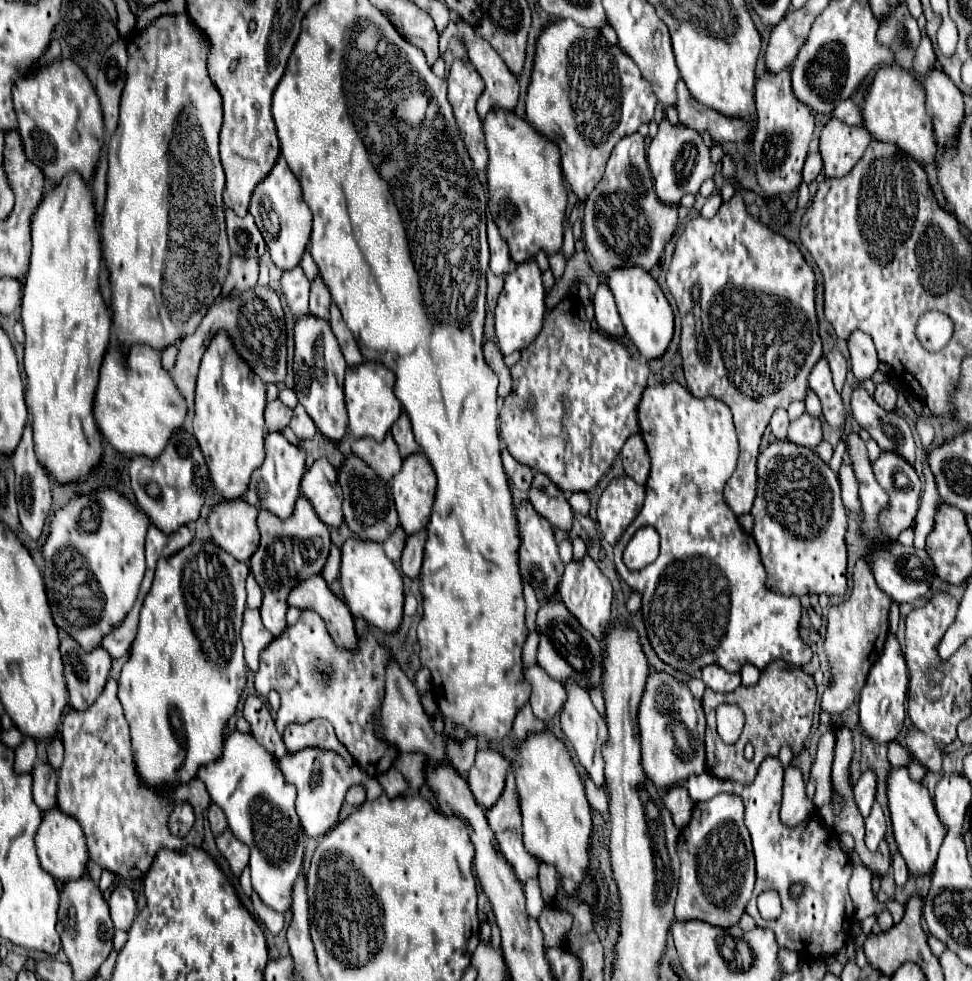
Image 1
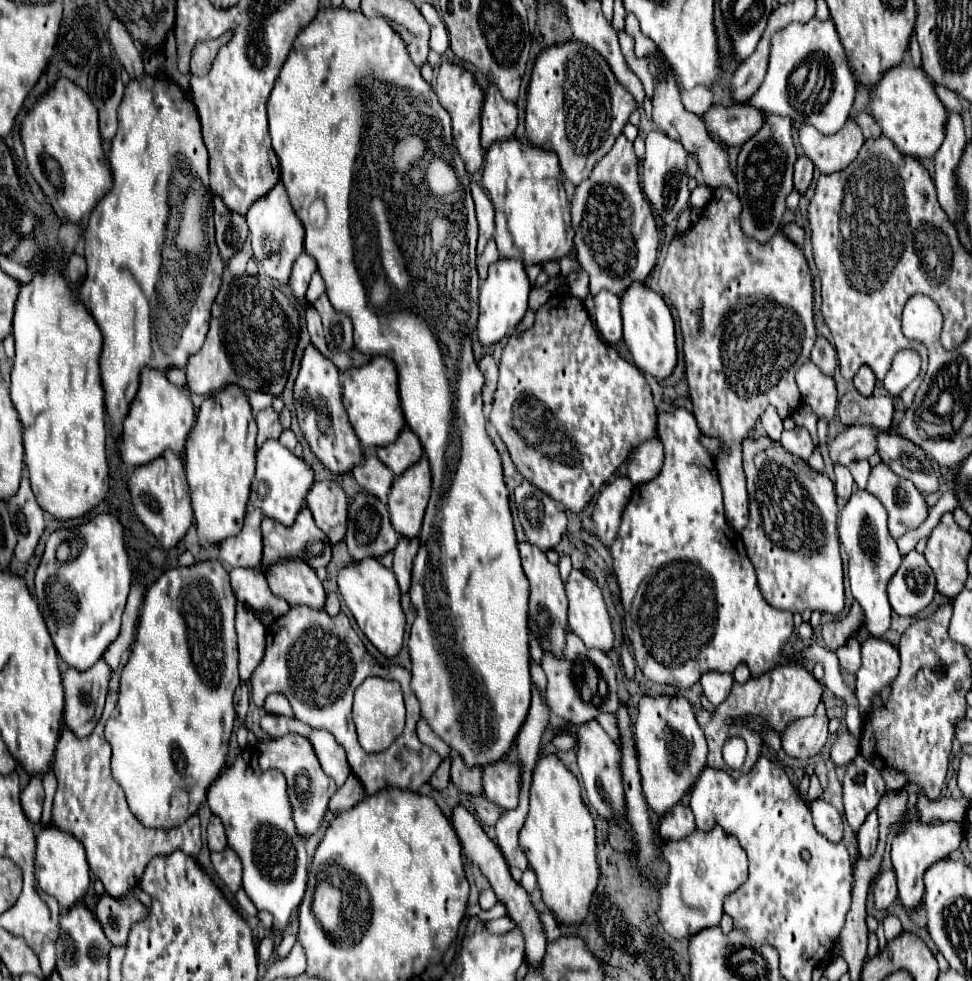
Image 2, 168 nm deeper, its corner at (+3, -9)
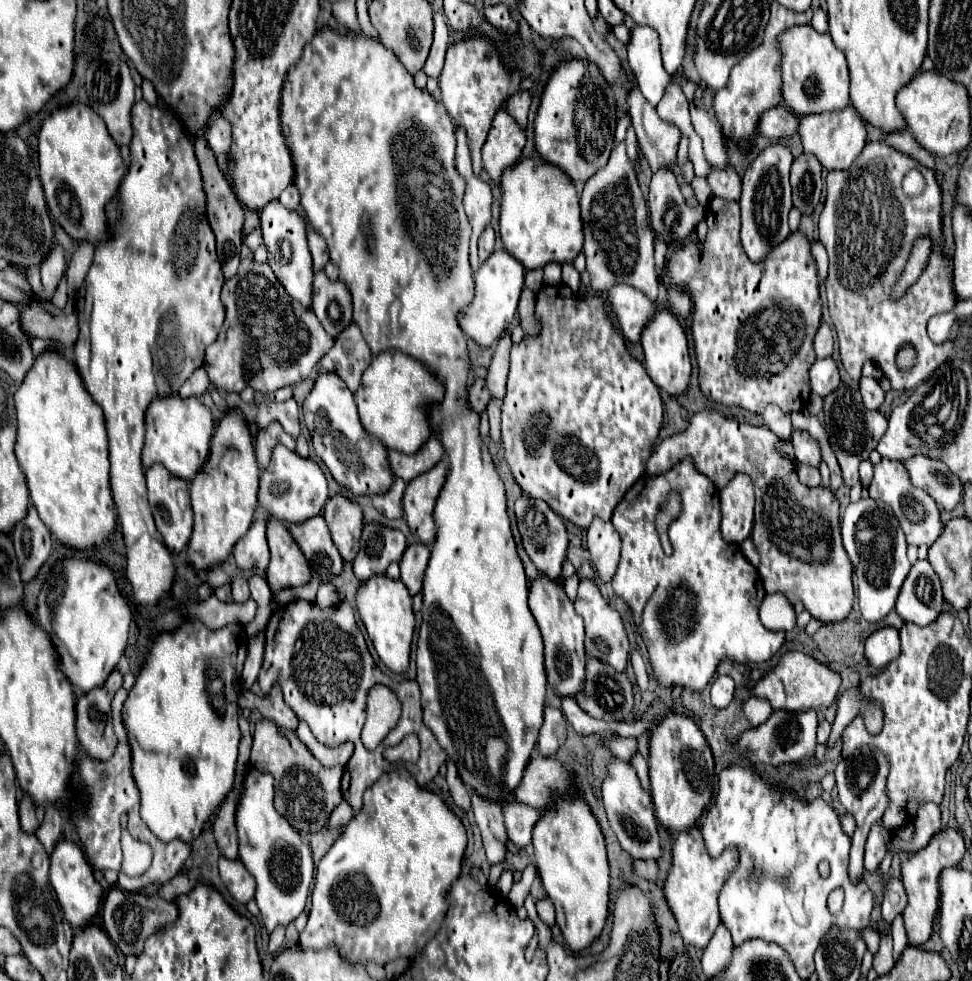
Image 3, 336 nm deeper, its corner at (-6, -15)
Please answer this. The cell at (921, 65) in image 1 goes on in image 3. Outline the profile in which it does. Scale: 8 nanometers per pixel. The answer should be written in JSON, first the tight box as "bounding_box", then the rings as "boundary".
{"bounding_box":[779,26,851,116],"boundary":[[[795,26],[779,36],[779,44],[783,52],[783,102],[789,110],[805,116],[841,110],[851,104],[847,62],[827,32],[819,34],[811,26]]]}

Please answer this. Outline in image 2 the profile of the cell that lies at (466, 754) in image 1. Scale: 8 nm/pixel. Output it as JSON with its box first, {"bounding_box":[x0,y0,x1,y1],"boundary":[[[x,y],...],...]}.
{"bounding_box":[450,754,482,794],"boundary":[[[454,754],[450,774],[452,774],[452,782],[458,786],[460,792],[482,794],[482,768],[480,766],[466,768],[462,758],[458,754]]]}

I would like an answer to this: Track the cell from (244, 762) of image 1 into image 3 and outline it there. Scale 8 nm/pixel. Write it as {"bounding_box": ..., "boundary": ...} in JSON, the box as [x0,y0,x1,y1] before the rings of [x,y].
{"bounding_box":[235,768,315,932],"boundary":[[[253,768],[249,770],[247,780],[245,780],[245,792],[243,792],[241,804],[237,808],[235,824],[237,824],[237,832],[239,832],[239,858],[257,882],[255,900],[257,900],[257,906],[261,910],[265,928],[271,932],[279,924],[281,926],[291,924],[303,912],[303,908],[307,904],[309,886],[311,886],[315,868],[313,868],[313,858],[311,858],[309,844],[291,828],[291,824],[273,806],[273,778],[269,774],[257,772]]]}

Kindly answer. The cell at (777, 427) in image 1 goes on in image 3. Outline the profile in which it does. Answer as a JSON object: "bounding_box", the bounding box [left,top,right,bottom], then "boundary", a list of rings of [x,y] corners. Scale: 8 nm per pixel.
{"bounding_box":[763,404,793,438],"boundary":[[[769,404],[763,412],[763,422],[765,426],[775,432],[777,436],[781,438],[789,438],[791,432],[793,432],[793,426],[791,426],[791,418],[789,414],[785,414],[777,404]]]}

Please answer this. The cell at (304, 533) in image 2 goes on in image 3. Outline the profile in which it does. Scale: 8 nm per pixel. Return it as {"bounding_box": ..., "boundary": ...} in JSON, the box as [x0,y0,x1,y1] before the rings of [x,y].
{"bounding_box":[289,516,343,576],"boundary":[[[313,516],[301,524],[291,524],[289,532],[303,550],[309,566],[321,576],[337,576],[343,568],[343,558],[335,548],[323,516]]]}

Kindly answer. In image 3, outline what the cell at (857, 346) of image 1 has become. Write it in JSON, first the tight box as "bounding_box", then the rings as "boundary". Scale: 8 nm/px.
{"bounding_box":[859,378,885,410],"boundary":[[[861,378],[859,392],[861,392],[861,396],[863,396],[863,404],[865,404],[865,408],[869,408],[869,410],[877,410],[877,408],[883,404],[885,392],[883,392],[883,388],[879,386],[877,380],[873,380],[873,378]]]}

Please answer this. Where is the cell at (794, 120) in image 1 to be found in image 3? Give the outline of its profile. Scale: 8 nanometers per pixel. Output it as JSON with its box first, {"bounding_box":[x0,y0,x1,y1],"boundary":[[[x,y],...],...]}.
{"bounding_box":[741,146,791,262],"boundary":[[[767,146],[747,168],[743,176],[743,190],[741,190],[741,242],[747,256],[753,262],[765,260],[765,256],[779,246],[789,236],[787,214],[791,210],[791,184],[789,184],[789,170],[791,170],[791,150],[787,146]]]}

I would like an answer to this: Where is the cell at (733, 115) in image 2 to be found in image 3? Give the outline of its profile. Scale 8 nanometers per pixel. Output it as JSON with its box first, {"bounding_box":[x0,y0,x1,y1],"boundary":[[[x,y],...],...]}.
{"bounding_box":[759,104,799,138],"boundary":[[[781,104],[765,110],[759,120],[759,136],[767,138],[789,138],[797,134],[797,128],[799,128],[799,116],[795,116]]]}

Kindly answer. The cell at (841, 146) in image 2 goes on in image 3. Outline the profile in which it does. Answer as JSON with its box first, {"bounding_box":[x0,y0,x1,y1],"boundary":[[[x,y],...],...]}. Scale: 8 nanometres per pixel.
{"bounding_box":[799,106,865,170],"boundary":[[[853,106],[843,108],[843,112],[825,112],[825,114],[811,114],[801,118],[799,136],[803,142],[805,152],[817,156],[817,160],[827,170],[847,170],[865,146],[865,122],[855,112]]]}

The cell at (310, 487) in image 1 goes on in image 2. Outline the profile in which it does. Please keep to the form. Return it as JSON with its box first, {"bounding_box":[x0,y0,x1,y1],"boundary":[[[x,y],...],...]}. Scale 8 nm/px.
{"bounding_box":[306,480,348,544],"boundary":[[[332,480],[314,482],[308,492],[306,504],[320,530],[328,536],[332,544],[338,544],[346,534],[348,498],[344,490]]]}

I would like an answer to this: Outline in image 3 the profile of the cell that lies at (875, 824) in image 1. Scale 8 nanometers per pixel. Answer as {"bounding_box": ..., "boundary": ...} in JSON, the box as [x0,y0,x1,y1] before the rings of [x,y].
{"bounding_box":[865,824,887,872],"boundary":[[[873,824],[869,836],[867,836],[867,846],[865,846],[865,872],[875,872],[885,858],[885,838],[887,830],[881,824]]]}

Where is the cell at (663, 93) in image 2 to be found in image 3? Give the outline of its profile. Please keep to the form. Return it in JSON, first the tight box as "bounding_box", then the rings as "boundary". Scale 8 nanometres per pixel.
{"bounding_box":[707,166,741,202],"boundary":[[[731,166],[725,170],[713,168],[711,174],[707,176],[707,182],[713,190],[713,196],[719,196],[723,200],[735,200],[735,202],[741,196],[741,178]]]}

